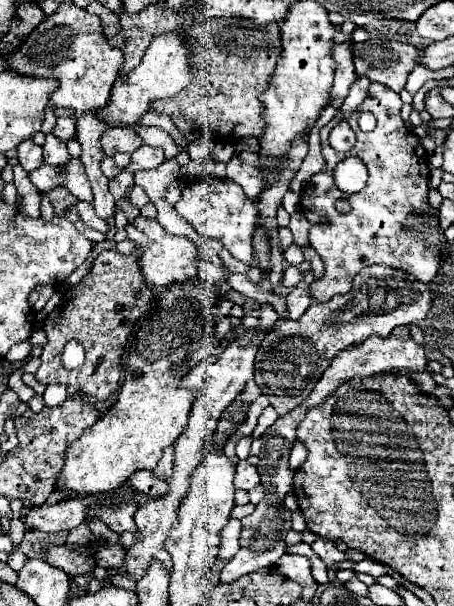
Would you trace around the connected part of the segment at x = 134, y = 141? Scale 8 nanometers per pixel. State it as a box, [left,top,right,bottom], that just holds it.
[102,128,142,156]

